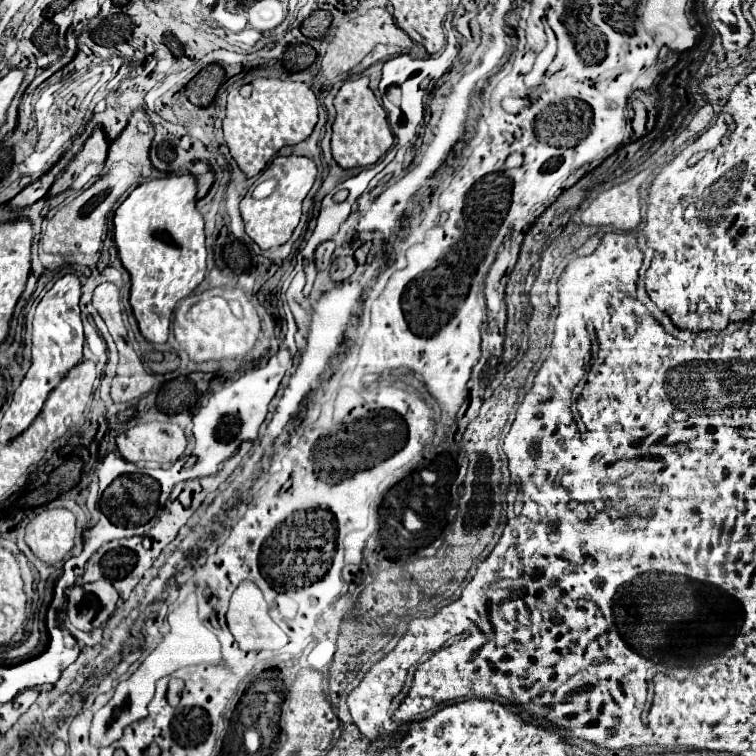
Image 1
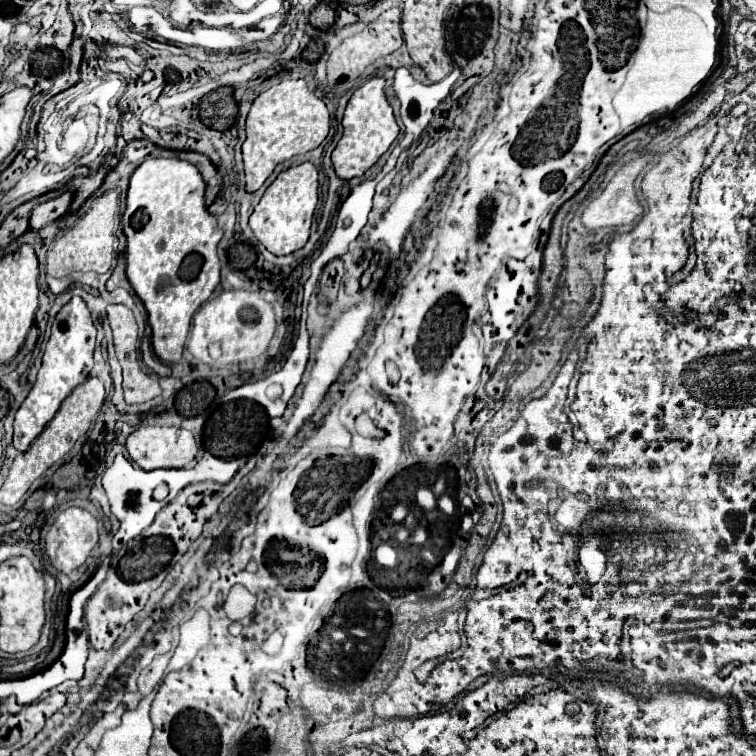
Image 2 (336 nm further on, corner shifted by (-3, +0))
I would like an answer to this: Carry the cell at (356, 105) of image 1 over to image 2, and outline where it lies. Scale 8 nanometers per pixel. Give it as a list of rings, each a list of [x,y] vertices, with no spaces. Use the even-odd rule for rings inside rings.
[[[372,77],[352,93],[344,111],[342,127],[344,127],[342,139],[332,151],[332,163],[336,175],[340,179],[362,177],[388,151],[388,147],[394,143],[394,139],[400,133],[400,127],[392,115],[392,107],[384,95],[384,79]]]

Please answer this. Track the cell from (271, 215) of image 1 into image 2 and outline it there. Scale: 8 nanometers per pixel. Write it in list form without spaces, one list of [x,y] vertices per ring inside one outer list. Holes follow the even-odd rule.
[[[306,161],[282,171],[264,191],[260,203],[250,215],[250,229],[256,239],[274,255],[288,255],[302,249],[310,235],[310,223],[318,203],[318,171]]]

